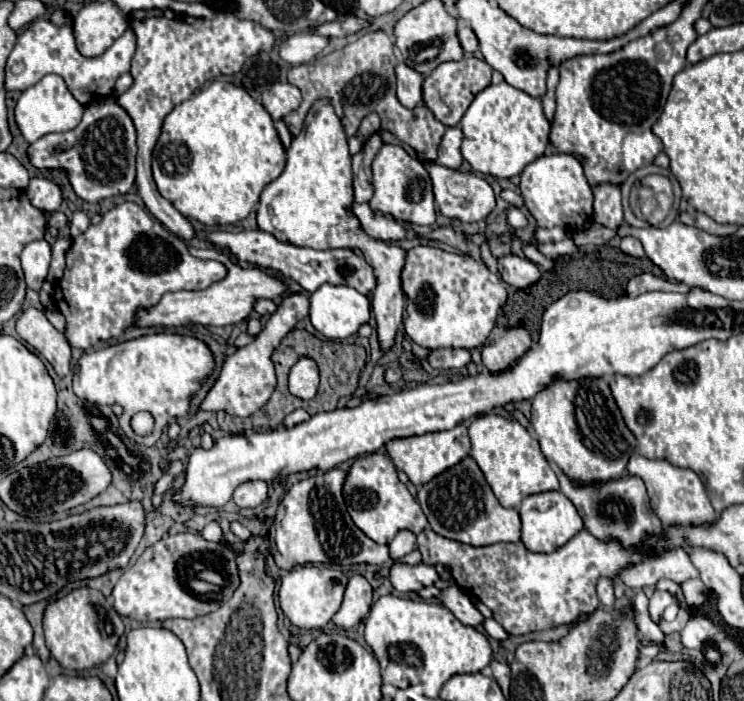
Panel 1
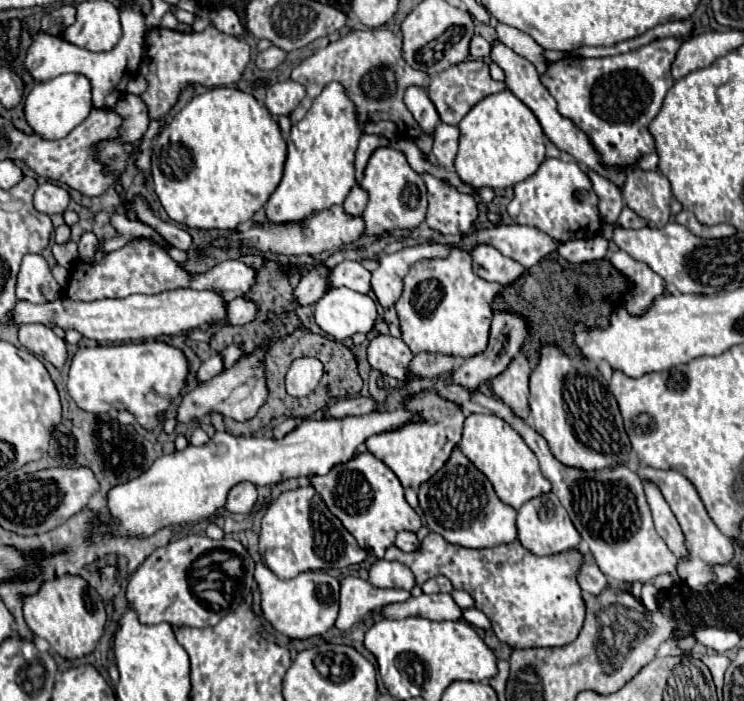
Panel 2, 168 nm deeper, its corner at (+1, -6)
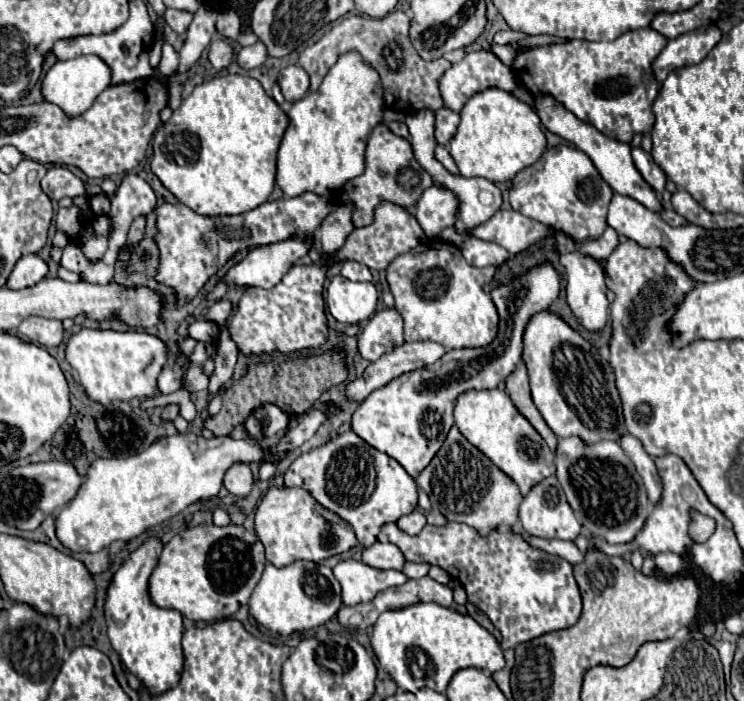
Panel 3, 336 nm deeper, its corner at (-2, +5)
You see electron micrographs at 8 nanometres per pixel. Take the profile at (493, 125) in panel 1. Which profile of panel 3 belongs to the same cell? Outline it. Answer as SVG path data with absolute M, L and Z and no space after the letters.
M486 89L468 99L460 111L460 125L448 143L462 177L484 177L494 183L512 181L518 171L534 165L546 149L540 117L530 105L502 89Z

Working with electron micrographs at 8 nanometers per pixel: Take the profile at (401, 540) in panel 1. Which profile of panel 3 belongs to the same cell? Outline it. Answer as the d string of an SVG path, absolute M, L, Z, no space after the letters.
M412 511L412 513L398 519L398 527L408 535L420 533L424 529L424 525L426 525L426 517L422 513L418 513L418 511Z

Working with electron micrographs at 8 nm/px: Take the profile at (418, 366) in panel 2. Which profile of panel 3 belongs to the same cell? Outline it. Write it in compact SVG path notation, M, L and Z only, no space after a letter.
M416 341L416 343L402 343L394 347L390 353L384 353L378 361L370 363L360 377L346 383L346 397L350 401L362 401L372 391L384 387L392 379L402 373L432 365L438 361L446 349L436 345L434 341Z

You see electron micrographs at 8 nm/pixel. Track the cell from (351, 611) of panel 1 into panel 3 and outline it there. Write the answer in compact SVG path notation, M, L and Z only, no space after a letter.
M354 559L340 561L334 567L334 577L342 585L344 605L358 605L358 603L370 601L376 593L408 581L406 575L400 571L394 571L394 569L380 571Z

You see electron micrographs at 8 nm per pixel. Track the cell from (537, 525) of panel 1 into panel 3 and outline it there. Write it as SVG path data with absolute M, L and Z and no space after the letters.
M546 477L544 481L540 481L538 485L534 485L530 489L530 493L524 497L524 501L520 505L518 517L520 517L522 529L528 535L542 537L542 539L566 539L566 541L572 541L582 531L582 525L576 521L576 517L572 513L572 507L568 505L568 501L564 497L564 491L562 491L562 485L558 483L556 477Z

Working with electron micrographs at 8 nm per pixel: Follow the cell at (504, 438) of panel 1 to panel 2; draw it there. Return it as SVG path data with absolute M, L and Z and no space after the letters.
M469 414L465 418L465 430L459 448L489 478L499 500L515 510L519 510L527 500L551 492L551 482L541 474L537 456L523 442L523 438L497 416Z

